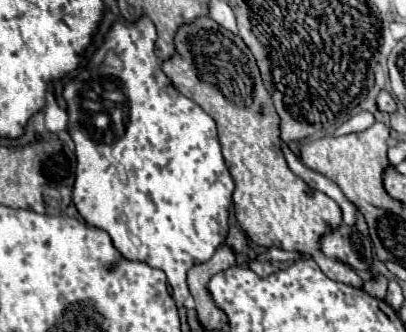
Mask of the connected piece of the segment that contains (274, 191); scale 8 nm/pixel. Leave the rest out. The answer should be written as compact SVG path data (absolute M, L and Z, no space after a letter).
M199 17L199 21L179 29L175 35L175 49L177 53L163 63L163 71L179 93L193 99L215 119L223 157L235 181L235 217L249 239L267 249L279 247L307 253L329 279L362 288L364 281L353 269L327 259L321 251L321 239L343 223L341 209L331 197L307 185L297 185L297 177L289 171L281 153L281 119L261 81L255 57L243 39L217 25L213 19Z

